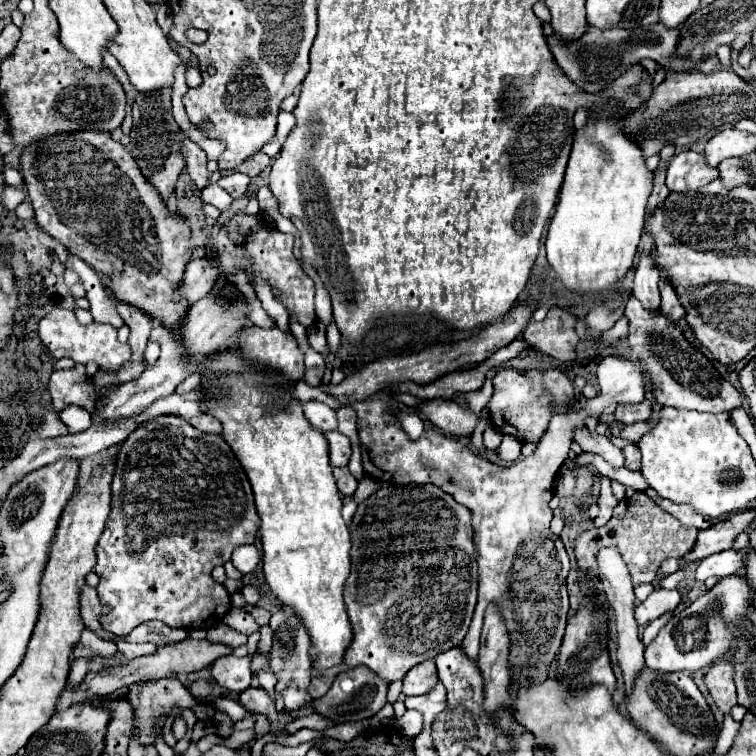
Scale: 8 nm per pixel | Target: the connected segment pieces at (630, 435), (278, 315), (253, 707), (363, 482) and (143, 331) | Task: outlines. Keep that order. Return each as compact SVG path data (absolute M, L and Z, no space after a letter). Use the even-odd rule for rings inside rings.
M658 419L654 421L646 421L646 423L636 423L636 425L630 425L630 427L622 427L622 433L620 437L624 441L632 441L632 443L638 443L642 439L642 435L646 435L648 431L652 431L656 427Z
M254 275L254 289L256 289L256 295L258 295L264 311L276 321L276 325L280 329L288 331L288 309L280 301L274 299L274 295L270 291L270 285L260 275Z
M248 687L242 695L240 695L240 703L250 711L250 713L262 713L262 715L268 715L274 723L274 731L276 733L282 733L278 727L292 721L292 715L282 715L278 717L276 709L274 709L274 701L270 699L270 695L264 691L264 689L254 689L254 687Z
M362 477L360 479L360 483L358 483L358 489L356 489L356 493L354 493L354 501L356 503L362 503L364 499L368 499L376 489L380 487L380 483L376 481L376 479L372 479L372 477Z
M116 303L116 309L118 309L120 317L124 319L124 323L130 327L128 345L132 347L132 363L124 363L124 367L120 367L120 371L116 371L114 379L110 379L110 381L128 383L128 379L136 379L136 375L140 375L140 371L144 371L144 367L146 367L144 347L148 343L154 321L140 309L126 305L126 303Z

